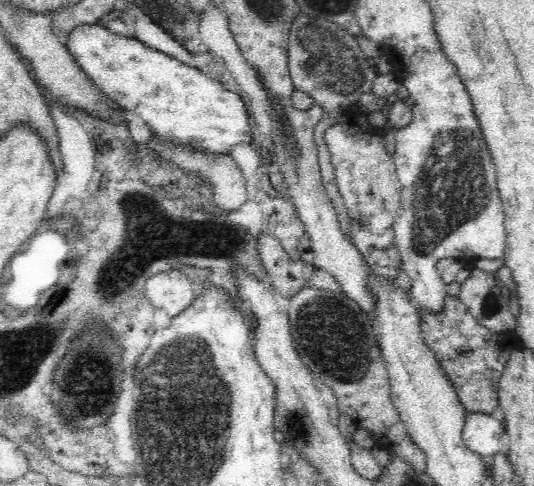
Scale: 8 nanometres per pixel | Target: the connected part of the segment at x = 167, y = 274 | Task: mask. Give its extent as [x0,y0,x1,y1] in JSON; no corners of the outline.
[145,270,193,317]

